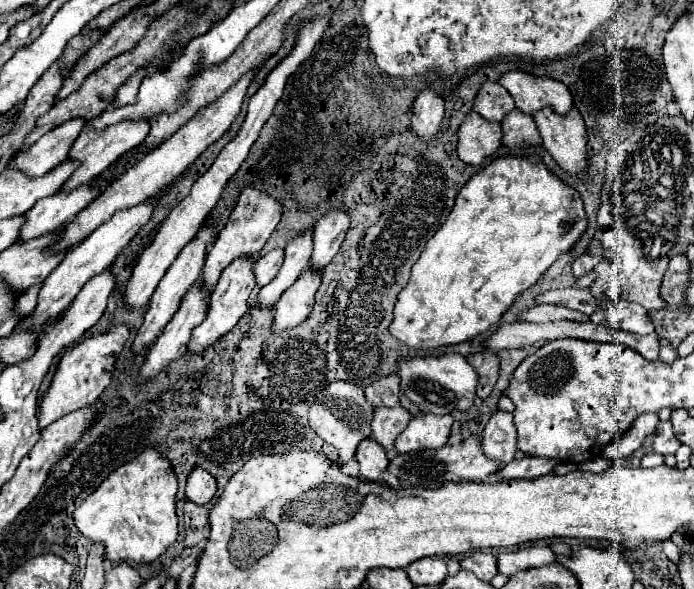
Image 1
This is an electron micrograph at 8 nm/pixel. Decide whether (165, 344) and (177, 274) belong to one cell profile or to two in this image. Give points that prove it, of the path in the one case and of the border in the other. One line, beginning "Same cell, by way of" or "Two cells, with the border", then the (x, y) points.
Two cells, with the border (150, 345), (154, 344), (154, 341), (165, 329), (165, 326), (171, 321), (189, 288), (198, 279), (201, 279)

